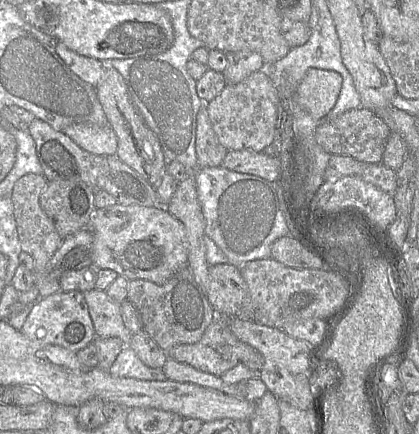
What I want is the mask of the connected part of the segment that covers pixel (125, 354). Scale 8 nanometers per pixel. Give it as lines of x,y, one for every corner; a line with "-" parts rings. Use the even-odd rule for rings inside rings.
125,346
118,354
109,372
114,377
144,381
165,381
167,379
161,368
147,367
128,346

